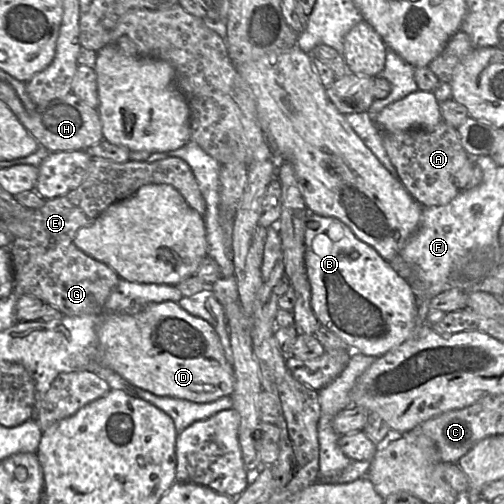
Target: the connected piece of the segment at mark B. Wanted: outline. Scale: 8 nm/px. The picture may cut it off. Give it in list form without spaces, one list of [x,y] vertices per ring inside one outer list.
[[[310,213],[306,224],[304,244],[304,261],[307,278],[311,288],[311,307],[319,323],[326,326],[334,334],[345,341],[352,350],[361,352],[365,355],[374,356],[376,358],[384,355],[413,336],[417,326],[418,306],[418,301],[413,288],[407,280],[397,273],[390,262],[386,261],[372,246],[357,238],[353,231],[346,224],[335,217],[325,217]]]

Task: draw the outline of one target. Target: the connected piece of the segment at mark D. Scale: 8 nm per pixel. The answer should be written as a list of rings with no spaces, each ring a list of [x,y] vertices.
[[[177,302],[151,303],[132,314],[104,314],[98,329],[96,361],[132,385],[159,397],[171,397],[194,403],[210,403],[231,396],[235,386],[235,371],[226,360],[220,340],[213,327],[195,317]]]

